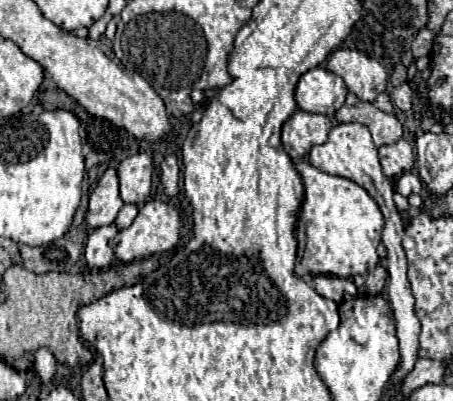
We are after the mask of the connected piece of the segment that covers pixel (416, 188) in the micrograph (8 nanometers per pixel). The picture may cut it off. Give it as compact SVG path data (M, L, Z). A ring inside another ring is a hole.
M405 172L398 180L397 180L397 192L401 194L401 196L409 196L409 194L420 194L423 190L423 185L418 176L413 174L412 172Z

